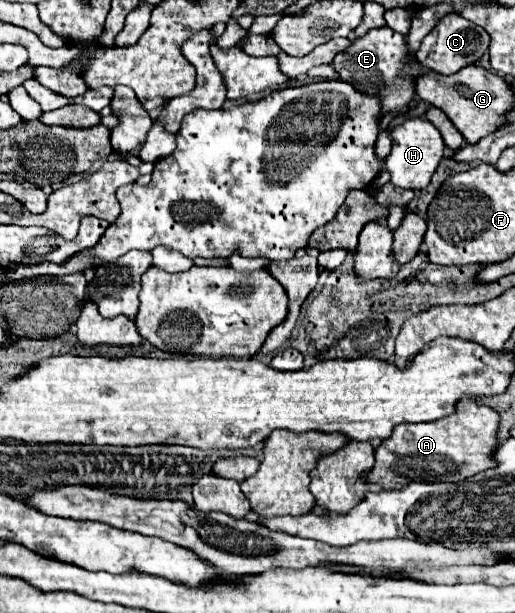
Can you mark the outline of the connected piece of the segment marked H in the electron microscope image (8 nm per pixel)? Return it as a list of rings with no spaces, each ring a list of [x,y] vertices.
[[[413,117],[397,125],[391,133],[391,139],[393,139],[393,147],[391,153],[385,157],[385,169],[391,175],[391,183],[401,189],[413,189],[413,191],[425,189],[441,157],[445,155],[445,143],[441,139],[441,133],[427,119]]]

